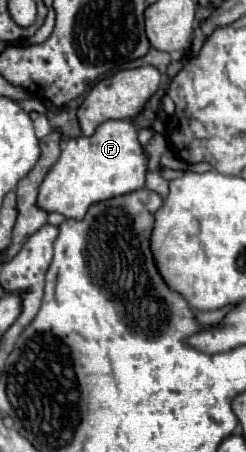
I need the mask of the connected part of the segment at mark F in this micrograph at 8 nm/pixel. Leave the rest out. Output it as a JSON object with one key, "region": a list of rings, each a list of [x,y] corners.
{"region":[[[109,120],[109,122],[103,122],[95,130],[93,136],[79,136],[79,138],[73,138],[63,144],[59,160],[55,162],[55,166],[51,168],[51,172],[45,176],[43,184],[39,186],[37,204],[45,212],[59,212],[65,218],[81,220],[91,204],[143,188],[145,172],[147,172],[147,156],[143,154],[141,146],[137,142],[135,124],[131,120]]]}

